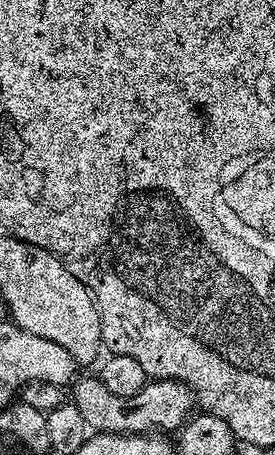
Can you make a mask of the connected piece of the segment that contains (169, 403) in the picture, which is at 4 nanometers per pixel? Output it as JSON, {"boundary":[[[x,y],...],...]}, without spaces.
{"boundary":[[[76,377],[69,387],[70,397],[79,408],[87,427],[94,433],[105,434],[147,434],[178,431],[190,417],[195,402],[190,390],[181,382],[171,378],[160,378],[148,381],[137,396],[113,396],[109,388],[105,388],[102,377]]]}

